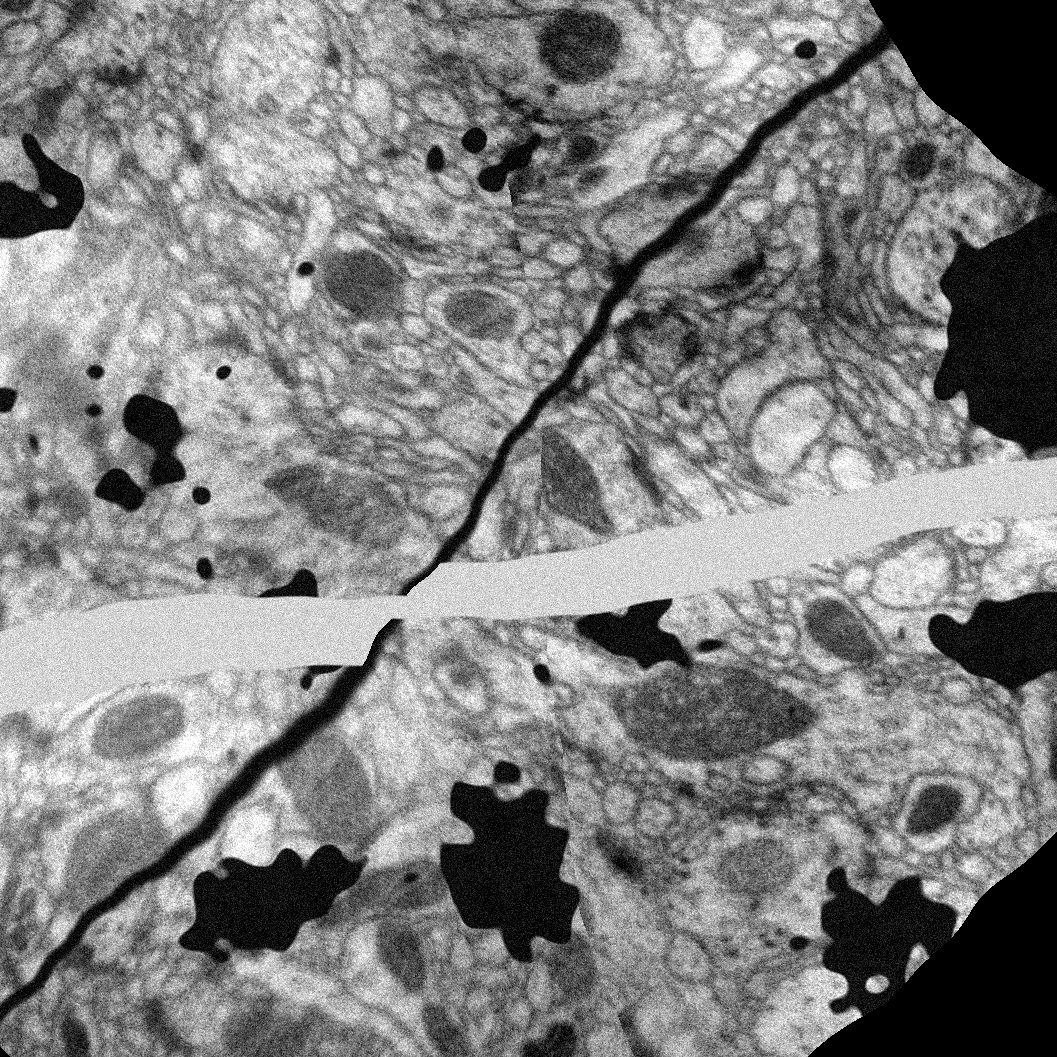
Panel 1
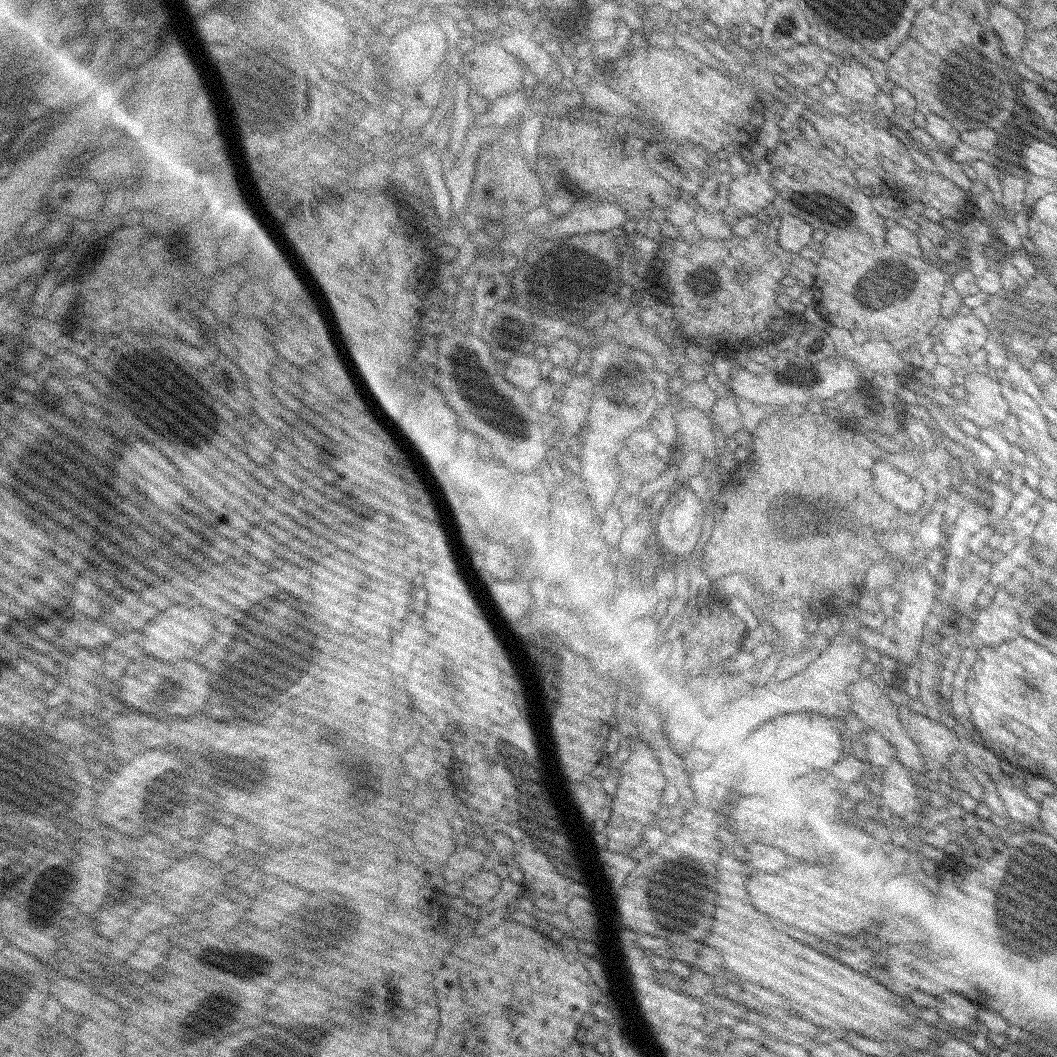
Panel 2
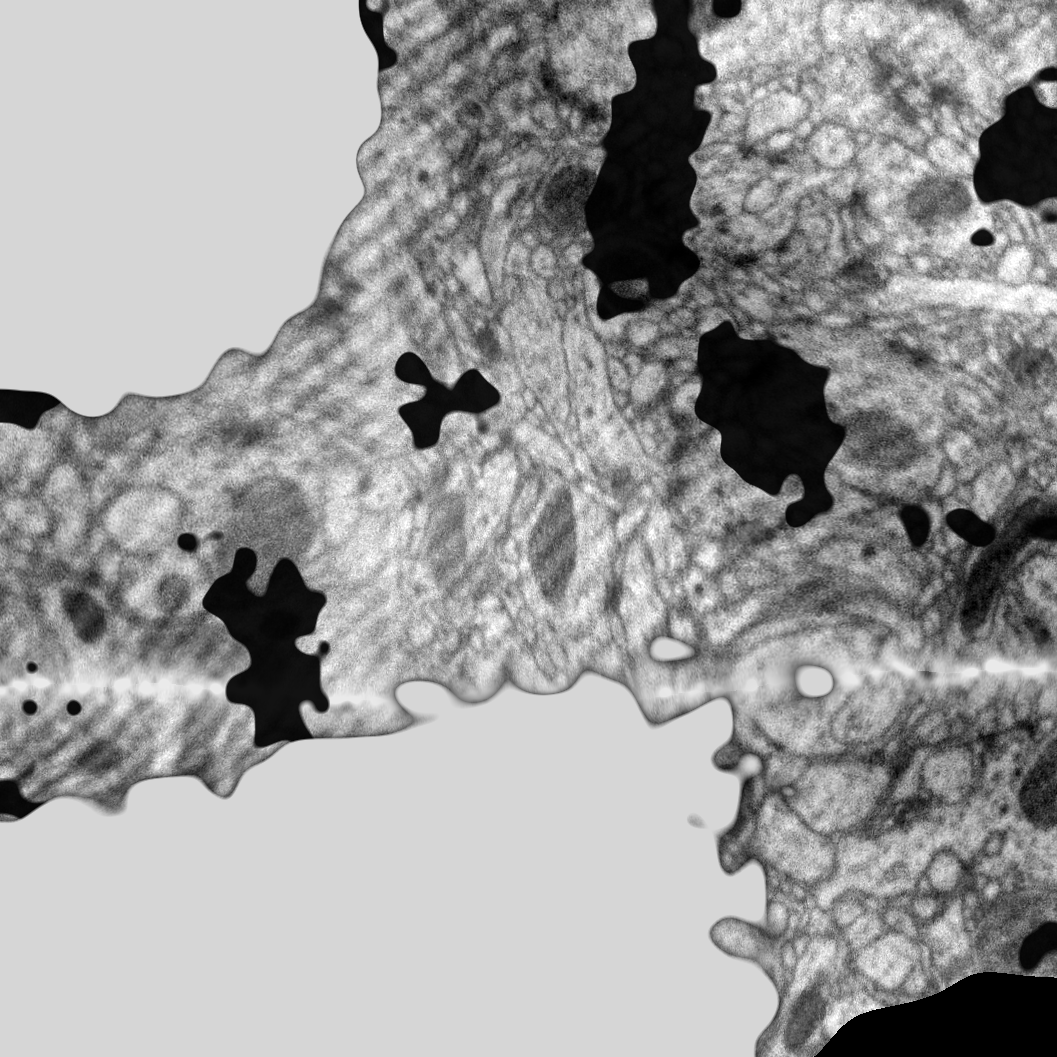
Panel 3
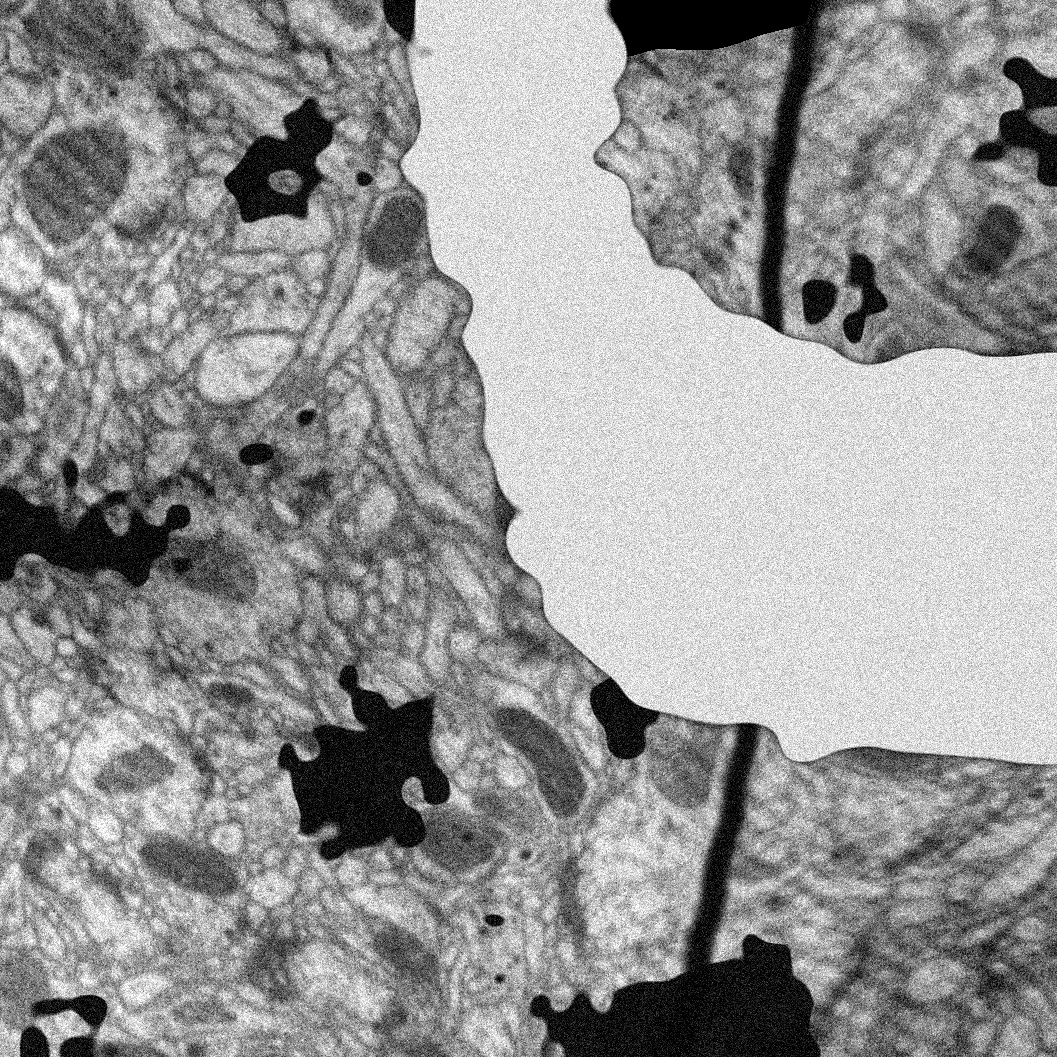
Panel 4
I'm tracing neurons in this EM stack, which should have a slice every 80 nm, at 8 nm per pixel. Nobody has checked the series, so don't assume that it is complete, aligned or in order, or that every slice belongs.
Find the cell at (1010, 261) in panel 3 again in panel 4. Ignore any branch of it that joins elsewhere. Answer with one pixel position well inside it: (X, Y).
(44, 711)

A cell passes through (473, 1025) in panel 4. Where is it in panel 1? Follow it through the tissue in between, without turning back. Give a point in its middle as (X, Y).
(154, 151)

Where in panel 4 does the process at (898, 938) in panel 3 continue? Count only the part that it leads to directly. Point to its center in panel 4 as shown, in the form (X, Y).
(229, 11)

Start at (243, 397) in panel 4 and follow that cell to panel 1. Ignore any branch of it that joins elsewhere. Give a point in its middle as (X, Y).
(795, 415)

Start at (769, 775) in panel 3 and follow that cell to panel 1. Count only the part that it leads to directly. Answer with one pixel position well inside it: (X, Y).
(856, 580)

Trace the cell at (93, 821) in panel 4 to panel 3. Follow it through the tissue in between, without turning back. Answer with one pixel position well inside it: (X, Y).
(950, 156)

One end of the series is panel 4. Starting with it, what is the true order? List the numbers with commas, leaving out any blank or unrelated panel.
4, 2, 1, 3

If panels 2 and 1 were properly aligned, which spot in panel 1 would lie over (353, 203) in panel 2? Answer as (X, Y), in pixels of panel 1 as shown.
(177, 361)

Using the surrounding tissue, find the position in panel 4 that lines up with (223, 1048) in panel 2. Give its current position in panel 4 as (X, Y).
(832, 72)

